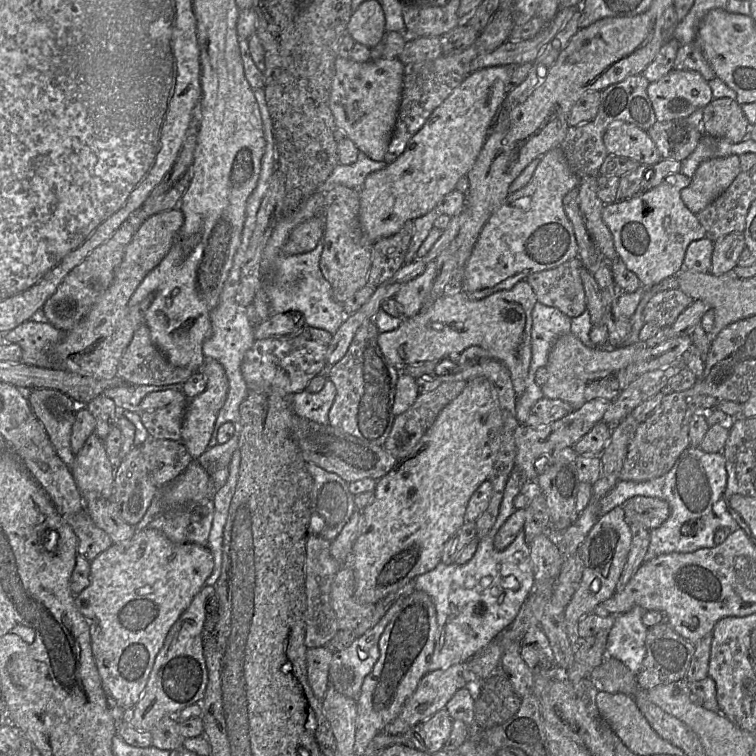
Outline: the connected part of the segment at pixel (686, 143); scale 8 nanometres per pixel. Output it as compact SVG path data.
M686 119L656 121L648 133L663 159L681 162L694 152L704 135L701 127L692 126Z

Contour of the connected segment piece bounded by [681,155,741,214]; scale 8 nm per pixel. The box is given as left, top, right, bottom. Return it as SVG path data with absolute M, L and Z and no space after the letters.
M738 155L712 158L700 164L690 185L681 191L687 208L698 214L718 198L741 172Z

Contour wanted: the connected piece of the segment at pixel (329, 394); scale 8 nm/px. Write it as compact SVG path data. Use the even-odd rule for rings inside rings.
M327 380L323 389L317 393L305 389L291 396L293 412L320 424L329 424L328 414L336 394L336 387L331 380Z

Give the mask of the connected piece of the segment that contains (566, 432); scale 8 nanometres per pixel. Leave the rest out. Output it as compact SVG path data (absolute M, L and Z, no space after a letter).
M594 398L587 401L576 410L571 410L567 415L546 425L537 427L519 424L514 433L516 444L515 466L520 470L524 481L534 481L539 475L553 463L554 454L566 447L573 447L590 431L599 421L603 420L603 415L609 408L611 401L605 398Z

